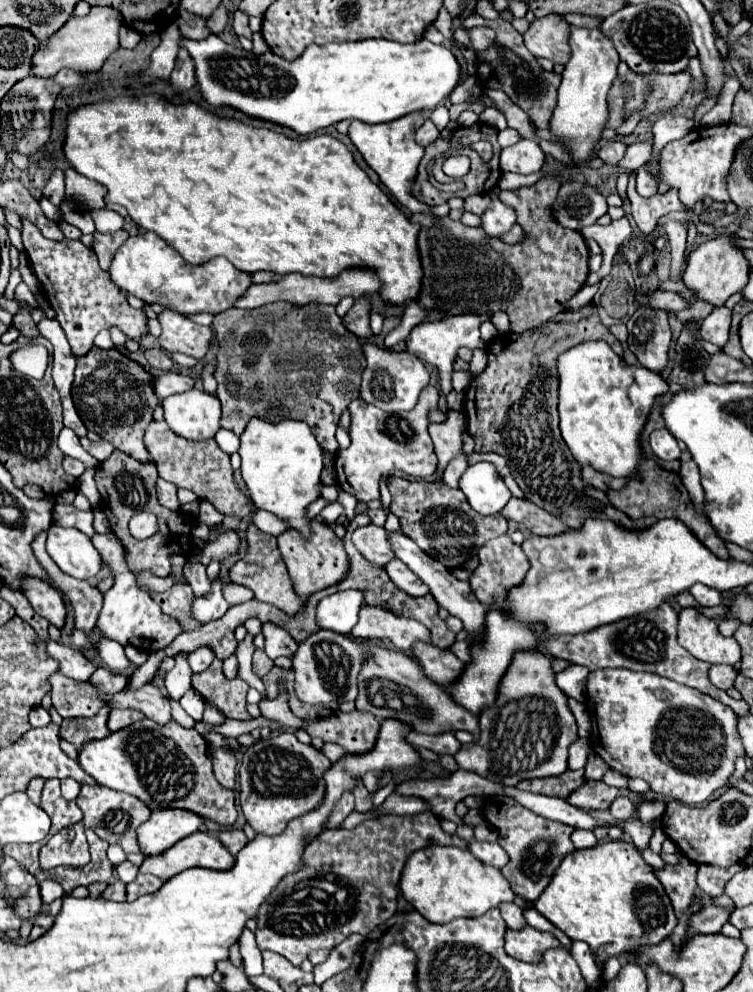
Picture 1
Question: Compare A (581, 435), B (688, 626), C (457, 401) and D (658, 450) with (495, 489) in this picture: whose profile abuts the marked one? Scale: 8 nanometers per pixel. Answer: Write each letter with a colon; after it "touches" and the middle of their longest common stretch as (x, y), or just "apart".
A: apart
B: apart
C: apart
D: apart

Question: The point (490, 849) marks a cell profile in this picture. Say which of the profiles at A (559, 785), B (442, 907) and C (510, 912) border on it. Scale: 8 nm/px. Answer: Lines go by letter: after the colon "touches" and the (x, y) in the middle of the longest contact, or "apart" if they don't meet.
A: apart
B: touches (482, 861)
C: apart

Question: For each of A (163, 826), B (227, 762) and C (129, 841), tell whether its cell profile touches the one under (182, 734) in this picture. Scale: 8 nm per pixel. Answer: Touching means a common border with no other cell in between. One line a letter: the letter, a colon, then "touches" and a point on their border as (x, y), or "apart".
A: touches (180, 808)
B: touches (214, 774)
C: touches (125, 792)

